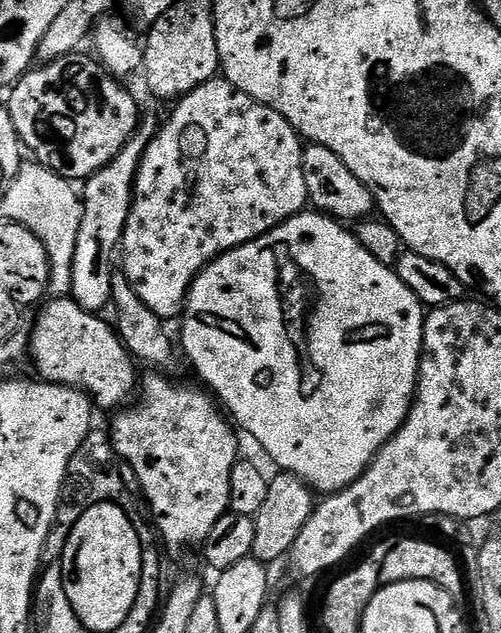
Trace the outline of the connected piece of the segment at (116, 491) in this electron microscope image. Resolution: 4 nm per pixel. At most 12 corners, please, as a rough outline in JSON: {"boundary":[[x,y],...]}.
{"boundary":[[89,432],[71,459],[42,566],[60,562],[81,510],[128,506],[110,434]]}

